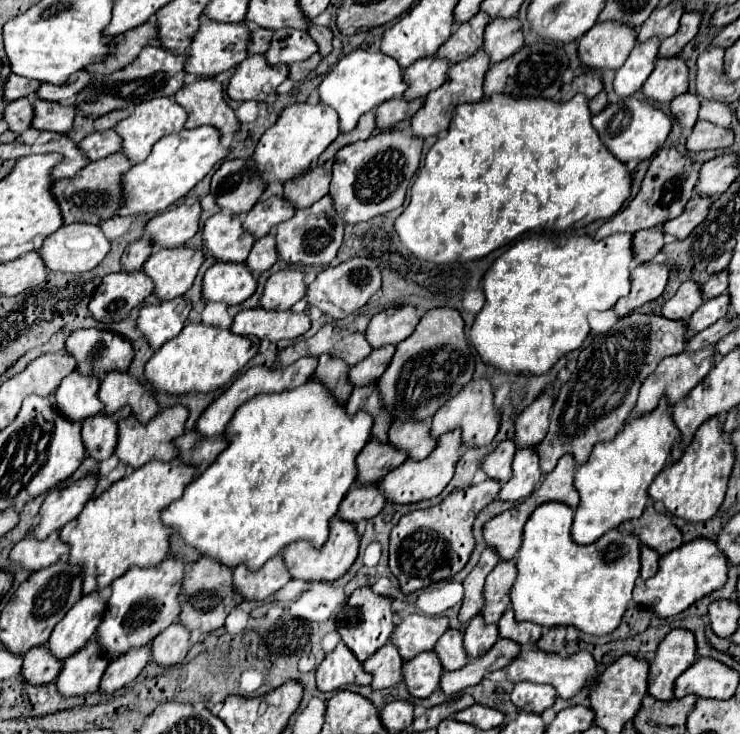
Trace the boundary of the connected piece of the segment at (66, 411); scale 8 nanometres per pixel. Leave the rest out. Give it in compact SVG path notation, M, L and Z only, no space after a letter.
M69 373L57 387L57 409L69 421L83 421L101 413L101 401L97 399L97 377L83 377L79 373Z

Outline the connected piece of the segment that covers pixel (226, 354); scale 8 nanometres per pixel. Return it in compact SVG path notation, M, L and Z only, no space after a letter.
M187 323L183 331L161 345L159 351L145 365L145 381L167 395L183 395L183 393L213 393L225 383L229 383L257 353L257 341L249 337L233 335L229 329L215 329L203 323Z

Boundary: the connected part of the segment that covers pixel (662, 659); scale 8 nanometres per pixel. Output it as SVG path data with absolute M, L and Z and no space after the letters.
M673 629L659 645L655 659L649 663L649 695L661 701L675 697L677 677L697 659L693 631Z

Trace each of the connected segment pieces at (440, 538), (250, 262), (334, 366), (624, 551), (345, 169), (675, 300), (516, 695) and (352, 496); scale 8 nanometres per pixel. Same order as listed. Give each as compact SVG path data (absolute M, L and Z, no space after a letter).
M487 479L467 489L455 489L439 505L411 511L399 519L391 531L389 567L391 573L399 579L403 593L413 593L441 579L451 579L467 565L475 549L473 523L477 515L495 501L499 491L501 481Z
M273 233L261 237L261 241L257 239L249 257L245 259L245 265L251 273L265 273L267 269L273 267L273 263L277 261L277 249L273 243Z
M319 355L317 369L309 381L321 383L329 393L333 391L335 401L339 405L343 405L349 399L351 389L353 389L347 383L347 373L349 373L349 367L345 367L345 363L341 363L341 359L331 357L331 355Z
M559 501L539 505L523 529L523 545L517 553L517 581L511 589L511 605L515 619L533 621L543 627L575 625L589 635L607 635L615 631L631 603L631 591L641 571L641 543L633 533L621 533L619 529L607 531L601 539L589 545L579 545L571 537L573 509Z
M395 129L375 133L367 141L357 141L339 149L333 163L329 197L333 199L341 219L349 225L355 225L401 207L407 185L419 167L421 149L421 139L413 139L411 135Z
M685 281L679 291L663 305L661 315L667 319L689 319L693 311L697 311L705 303L705 295L701 291L701 283Z
M517 683L511 693L511 701L519 709L533 713L543 713L547 707L555 703L555 697L557 693L551 685L537 685L537 683Z
M355 485L339 505L337 517L349 523L375 517L385 505L383 495L377 491L377 485Z

